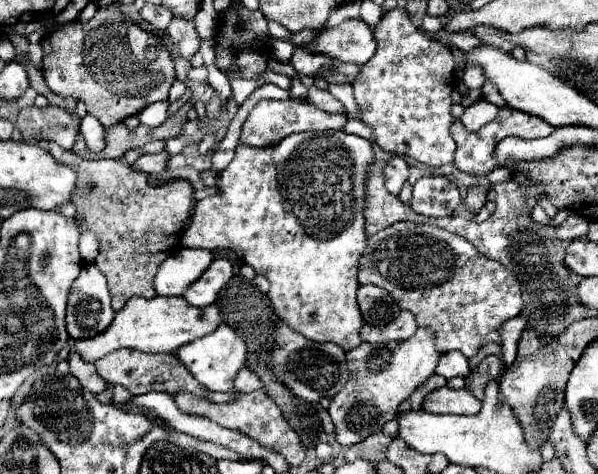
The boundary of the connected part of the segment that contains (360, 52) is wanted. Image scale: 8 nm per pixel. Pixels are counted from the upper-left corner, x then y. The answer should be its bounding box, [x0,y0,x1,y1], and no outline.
[305,19,377,65]

